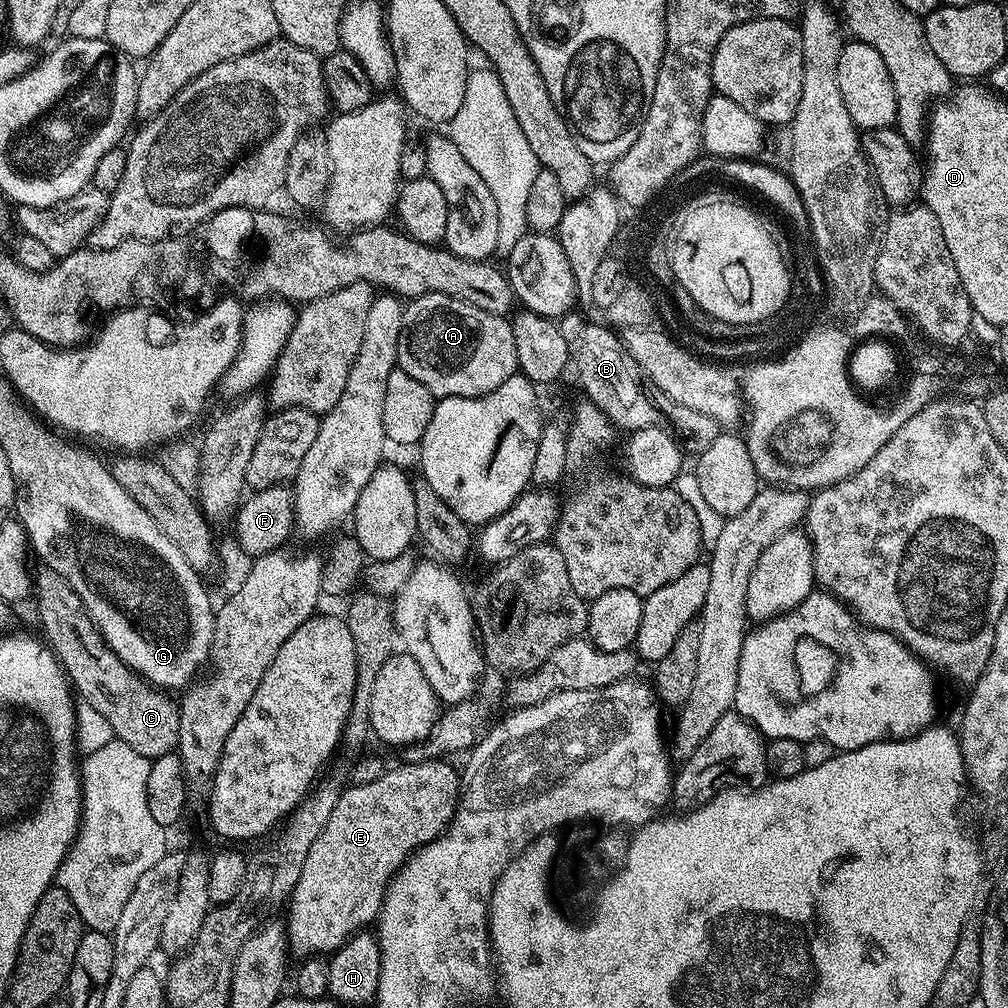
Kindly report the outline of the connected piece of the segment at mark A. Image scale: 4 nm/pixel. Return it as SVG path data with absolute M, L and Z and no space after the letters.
M433 292L407 301L404 317L402 318L402 330L398 334L398 358L396 362L402 371L410 374L410 378L418 378L418 382L422 382L422 386L426 386L426 390L430 390L433 397L436 398L445 396L485 396L494 390L498 390L498 386L502 386L502 382L506 382L510 377L517 375L518 372L514 334L512 333L511 323L504 316L490 314L486 310L478 310L478 306L470 306L470 302L458 302L458 298L450 298L446 294L434 294Z

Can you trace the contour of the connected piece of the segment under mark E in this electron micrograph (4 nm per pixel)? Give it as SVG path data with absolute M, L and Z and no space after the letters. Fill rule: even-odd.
M444 758L400 762L397 768L389 767L382 774L382 778L377 778L374 782L352 784L341 791L340 797L338 798L338 806L334 806L334 814L330 814L330 822L326 822L322 834L318 834L318 838L314 838L314 846L310 846L310 854L306 854L306 862L302 865L302 874L298 874L298 882L294 886L291 897L286 904L286 912L288 908L286 939L293 957L320 958L325 954L337 952L352 936L356 935L356 933L361 930L367 929L369 925L379 917L386 886L392 883L396 873L404 867L408 857L411 856L417 848L423 848L425 844L437 839L452 822L452 815L456 813L456 801L460 799L461 773L457 771L457 769L455 772L455 770L447 764L448 762L449 761Z

